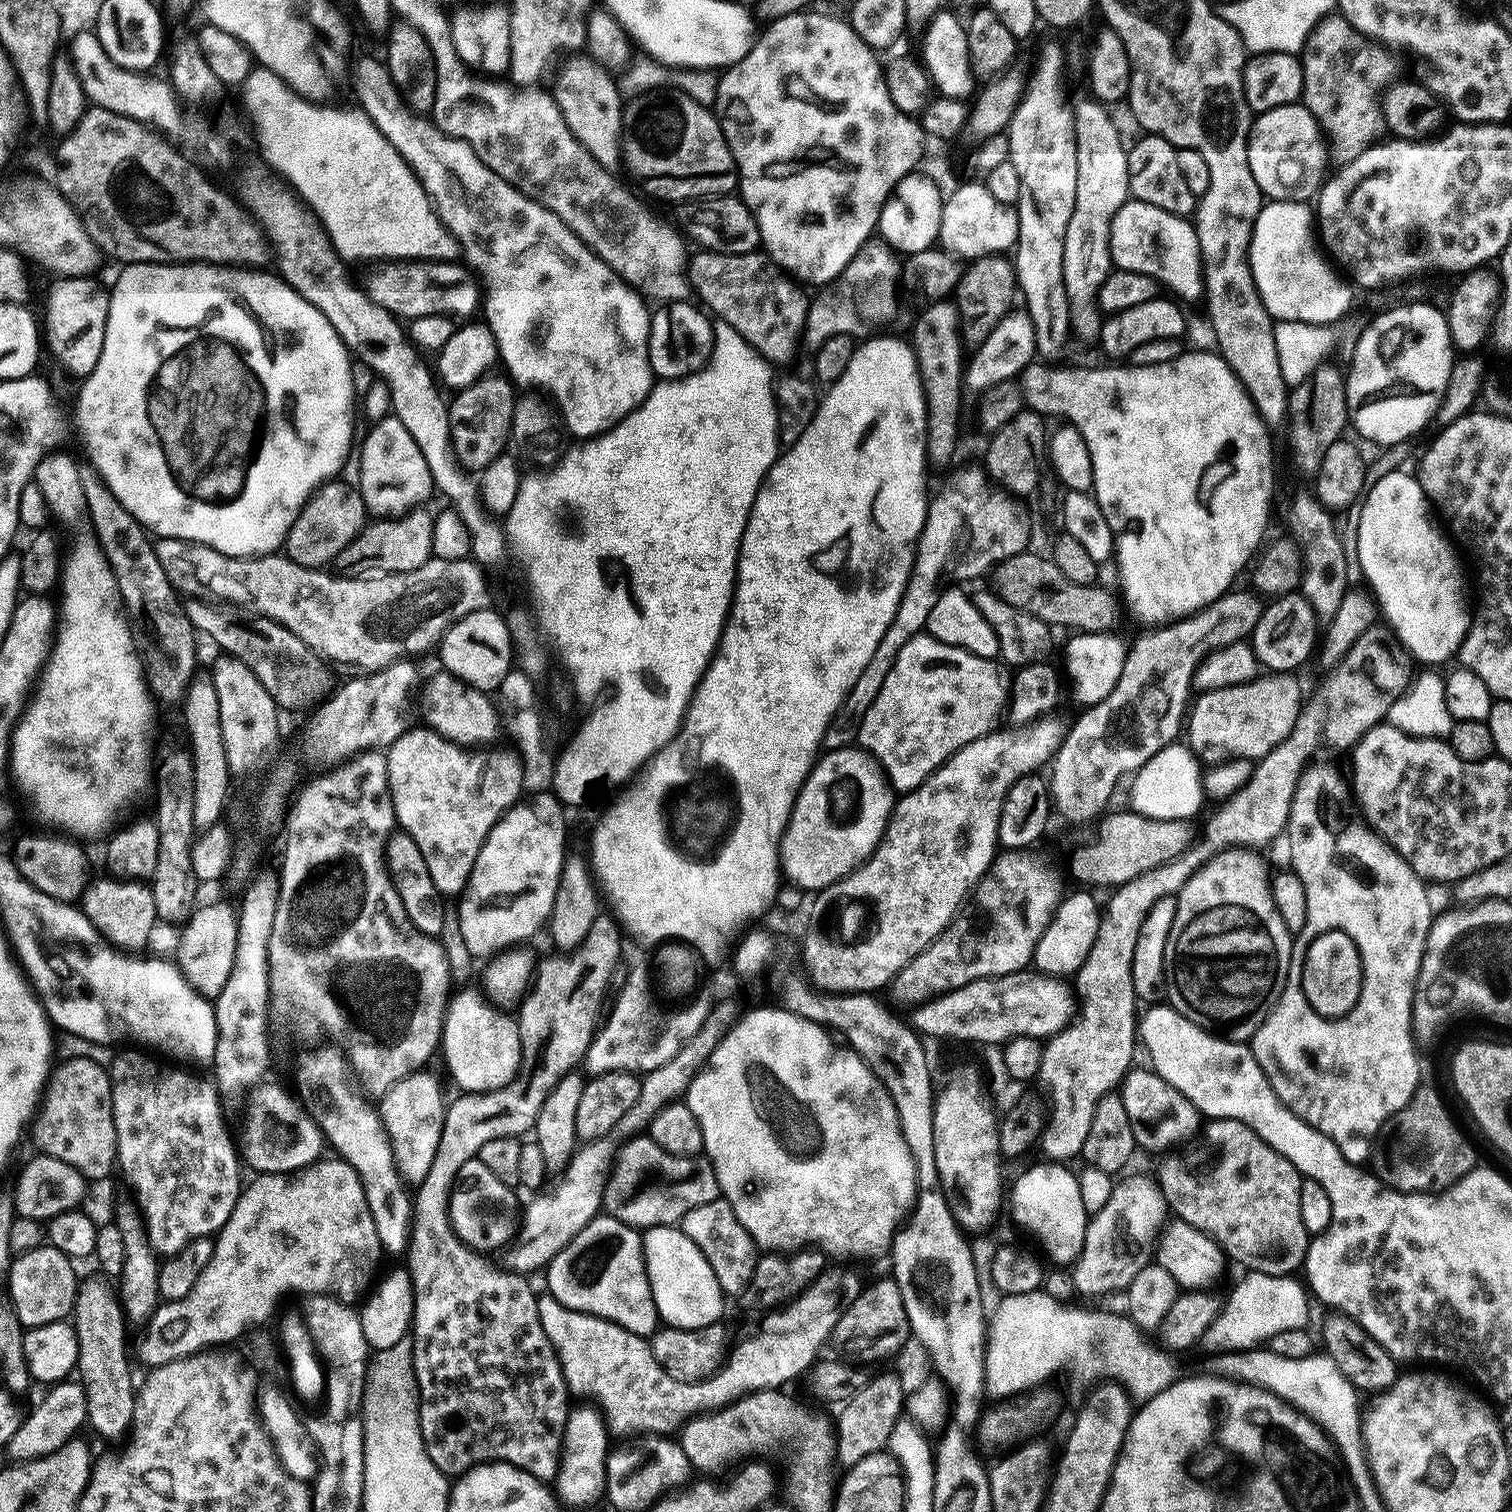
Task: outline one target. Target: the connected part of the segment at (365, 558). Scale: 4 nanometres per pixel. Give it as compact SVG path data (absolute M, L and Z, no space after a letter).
M416 506L411 510L396 516L395 518L376 518L372 524L371 522L365 523L364 528L356 537L354 538L354 542L350 542L350 546L346 546L346 550L342 550L342 554L336 557L334 564L335 567L340 567L339 570L344 574L380 574L380 573L390 573L390 572L409 572L410 570L414 570L418 566L422 566L427 562L427 560L432 556L432 535L434 534L434 524L435 519L433 513L428 513L424 506Z

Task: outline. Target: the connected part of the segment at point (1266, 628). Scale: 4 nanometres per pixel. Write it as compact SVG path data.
M1299 591L1288 593L1286 596L1277 596L1272 604L1263 609L1252 631L1250 643L1257 660L1269 673L1292 674L1300 668L1318 648L1318 617L1310 601Z

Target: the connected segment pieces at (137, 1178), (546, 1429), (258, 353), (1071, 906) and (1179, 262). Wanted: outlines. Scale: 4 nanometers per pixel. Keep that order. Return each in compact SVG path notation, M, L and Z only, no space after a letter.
M143 1051L140 1052L120 1052L111 1057L110 1075L112 1077L112 1113L114 1114L114 1126L116 1127L116 1159L124 1156L124 1163L118 1166L119 1171L128 1179L128 1184L136 1188L136 1204L139 1215L142 1217L142 1228L147 1235L149 1246L160 1258L177 1256L187 1244L192 1240L197 1240L203 1236L211 1237L219 1233L224 1227L234 1206L238 1202L242 1191L240 1184L240 1160L236 1157L236 1148L232 1145L232 1136L228 1133L228 1128L224 1125L224 1112L220 1093L211 1079L203 1080L200 1076L195 1076L192 1072L183 1072L180 1068L171 1068L168 1064L159 1064L156 1060L151 1060Z
M467 1244L460 1247L460 1268L456 1268L456 1288L448 1288L448 1292L436 1292L436 1296L428 1296L428 1292L424 1292L424 1312L414 1313L415 1327L428 1328L429 1332L429 1336L424 1336L420 1340L421 1346L424 1347L420 1356L424 1360L432 1359L428 1364L428 1372L418 1367L414 1372L415 1387L418 1389L420 1433L434 1466L438 1466L438 1470L449 1478L459 1478L480 1464L503 1462L529 1472L538 1481L552 1482L560 1473L564 1427L570 1411L568 1383L564 1381L560 1358L556 1355L550 1338L546 1338L546 1330L542 1330L542 1322L538 1318L538 1306L536 1305L537 1293L532 1293L531 1286L524 1281L527 1279L521 1273L505 1270L500 1266L491 1268L480 1256L483 1255L469 1248Z
M193 262L190 264L130 264L121 267L120 277L116 285L111 285L108 297L108 321L106 322L106 334L102 354L98 358L98 366L79 385L78 394L92 394L92 412L90 412L90 424L92 424L92 448L86 453L87 459L92 460L91 467L99 472L101 479L107 485L109 491L116 496L126 511L136 519L136 522L149 532L157 532L157 537L178 538L179 540L190 540L193 544L204 544L208 548L218 550L227 556L256 557L275 553L283 545L284 537L296 520L301 508L309 496L320 487L321 484L333 479L341 469L345 459L346 448L352 444L352 364L350 353L344 347L340 336L330 326L330 322L320 311L306 298L302 298L285 284L279 275L271 276L268 270L249 270L244 266L221 266L219 264L201 264Z
M1088 890L1072 892L1063 897L1056 906L1052 920L1046 930L1040 935L1036 949L1032 955L1032 964L1035 971L1044 973L1045 976L1068 978L1080 971L1086 958L1090 954L1090 946L1094 946L1094 938L1098 934L1098 926L1102 915L1101 905L1096 905L1096 900Z
M1130 198L1120 207L1118 214L1114 214L1108 245L1113 265L1119 271L1148 275L1157 285L1164 287L1165 284L1173 292L1169 293L1181 301L1196 300L1199 296L1201 299L1205 295L1200 240L1195 227L1185 217Z

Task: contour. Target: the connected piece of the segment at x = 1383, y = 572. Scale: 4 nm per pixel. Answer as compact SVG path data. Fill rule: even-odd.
M1397 470L1375 481L1367 489L1359 508L1356 556L1360 559L1360 568L1368 579L1367 587L1383 618L1388 619L1389 626L1396 631L1405 650L1414 659L1421 660L1424 666L1436 666L1432 664L1440 664L1451 656L1453 659L1459 653L1470 623L1470 608L1464 605L1464 572L1460 569L1460 560L1451 542L1436 529L1428 513L1430 501L1424 487L1415 475L1407 476L1404 470Z

